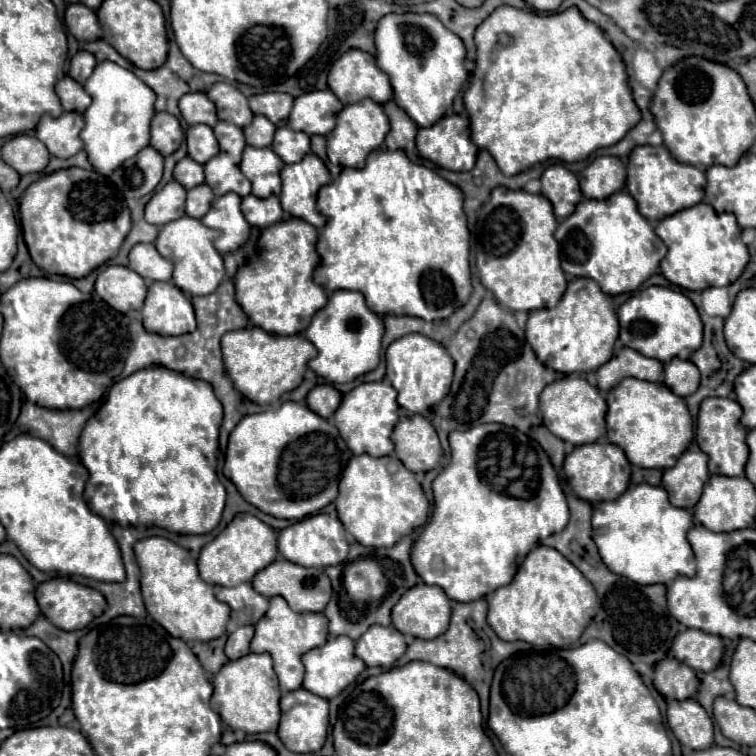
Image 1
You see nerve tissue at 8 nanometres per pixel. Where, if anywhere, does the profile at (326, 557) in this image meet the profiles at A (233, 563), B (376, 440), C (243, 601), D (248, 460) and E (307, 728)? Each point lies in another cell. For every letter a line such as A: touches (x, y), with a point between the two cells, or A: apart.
A: touches (276, 544)
B: apart
C: apart
D: touches (307, 516)
E: apart

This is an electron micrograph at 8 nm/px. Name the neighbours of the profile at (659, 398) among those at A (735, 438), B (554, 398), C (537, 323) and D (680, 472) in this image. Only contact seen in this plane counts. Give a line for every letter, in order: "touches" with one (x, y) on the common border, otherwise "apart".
A: touches (694, 432)
B: touches (605, 415)
C: apart
D: touches (676, 460)

